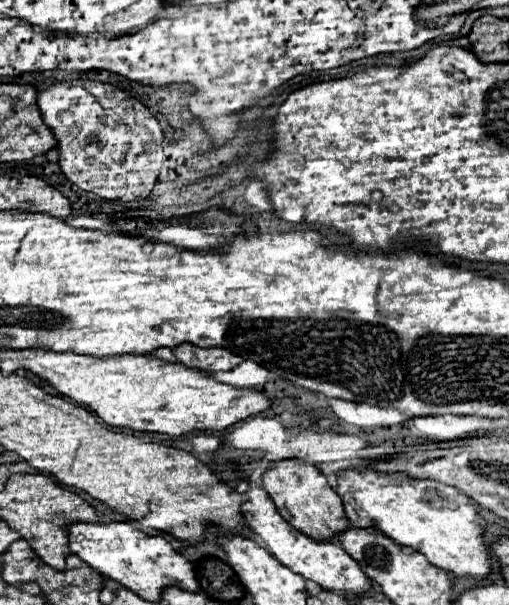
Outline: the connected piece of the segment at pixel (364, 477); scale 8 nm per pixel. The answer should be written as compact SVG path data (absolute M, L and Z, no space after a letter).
M355 468L341 470L339 472L339 486L337 486L339 496L343 498L347 518L351 526L357 528L375 528L395 540L401 546L409 546L413 550L419 550L421 554L427 556L427 560L441 568L447 570L455 576L467 576L473 580L485 580L491 574L491 556L487 550L487 544L483 542L483 532L485 528L481 526L479 512L473 504L471 498L465 494L457 492L457 488L439 484L435 480L413 480L407 478L405 474L377 474L373 470L359 472Z

